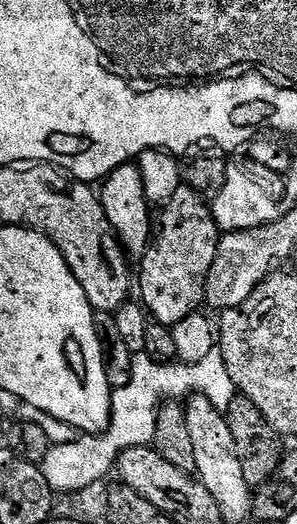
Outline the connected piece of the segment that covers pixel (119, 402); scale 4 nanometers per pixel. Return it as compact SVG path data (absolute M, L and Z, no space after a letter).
M218 348L209 352L209 356L200 363L168 364L155 363L146 356L135 356L131 360L131 379L125 388L117 388L111 392L111 424L101 434L83 434L78 436L72 443L52 445L44 456L41 469L49 488L56 495L78 495L80 491L89 488L93 484L104 481L106 474L116 469L119 465L120 456L129 448L138 446L150 446L155 441L155 428L157 426L157 412L160 406L168 400L186 400L192 394L203 394L209 404L213 404L216 410L226 411L229 404L237 396L233 380L229 376L229 368L225 368L225 360Z

